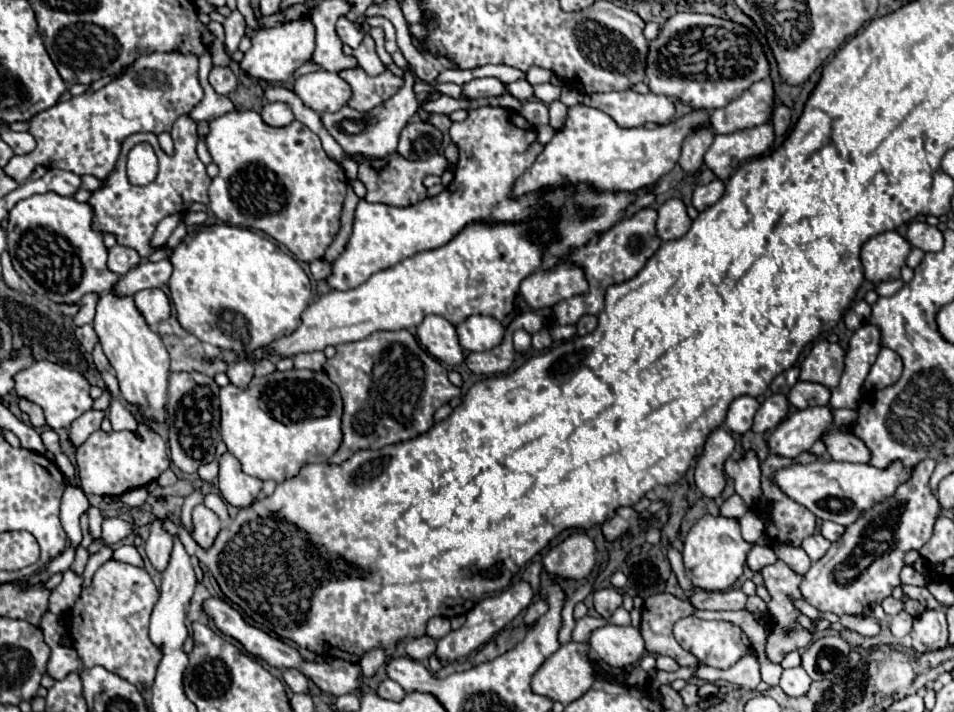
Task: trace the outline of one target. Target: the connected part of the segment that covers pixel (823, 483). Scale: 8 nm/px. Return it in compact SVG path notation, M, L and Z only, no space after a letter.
M818 460L810 464L794 464L794 466L782 468L774 474L774 480L786 496L806 506L808 510L812 510L816 518L832 520L836 524L848 526L856 522L862 516L862 512L870 510L874 504L894 496L896 488L904 484L910 478L910 474L912 470L904 468L900 460L894 460L886 468L876 468L870 464Z

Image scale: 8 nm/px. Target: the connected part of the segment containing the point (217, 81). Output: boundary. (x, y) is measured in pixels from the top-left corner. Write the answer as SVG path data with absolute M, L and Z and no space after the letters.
M214 66L210 70L208 82L214 86L214 90L218 94L224 94L224 96L230 94L236 88L236 76L228 66Z

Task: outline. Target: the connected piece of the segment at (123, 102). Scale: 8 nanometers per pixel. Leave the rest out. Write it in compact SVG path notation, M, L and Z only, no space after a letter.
M152 52L140 56L122 76L114 78L104 88L92 94L72 96L68 102L60 102L36 114L28 122L10 124L14 130L30 132L38 146L24 156L12 158L4 170L18 184L24 184L36 164L46 168L62 168L74 174L92 174L100 180L108 178L116 168L122 142L136 132L162 134L170 130L170 124L178 116L188 114L202 98L204 90L198 80L199 57L194 54Z

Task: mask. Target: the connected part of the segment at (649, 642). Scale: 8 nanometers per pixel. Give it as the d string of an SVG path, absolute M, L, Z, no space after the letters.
M656 594L644 600L642 626L640 632L650 654L662 654L674 658L680 666L696 666L694 654L686 652L674 638L672 626L676 620L694 614L694 606L688 600L676 598L672 594Z

